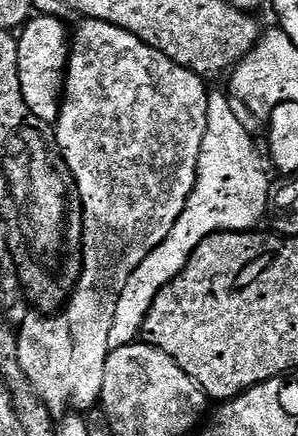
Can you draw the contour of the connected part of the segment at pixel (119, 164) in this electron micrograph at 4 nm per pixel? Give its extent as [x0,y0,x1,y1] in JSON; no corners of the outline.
[17,19,209,418]

